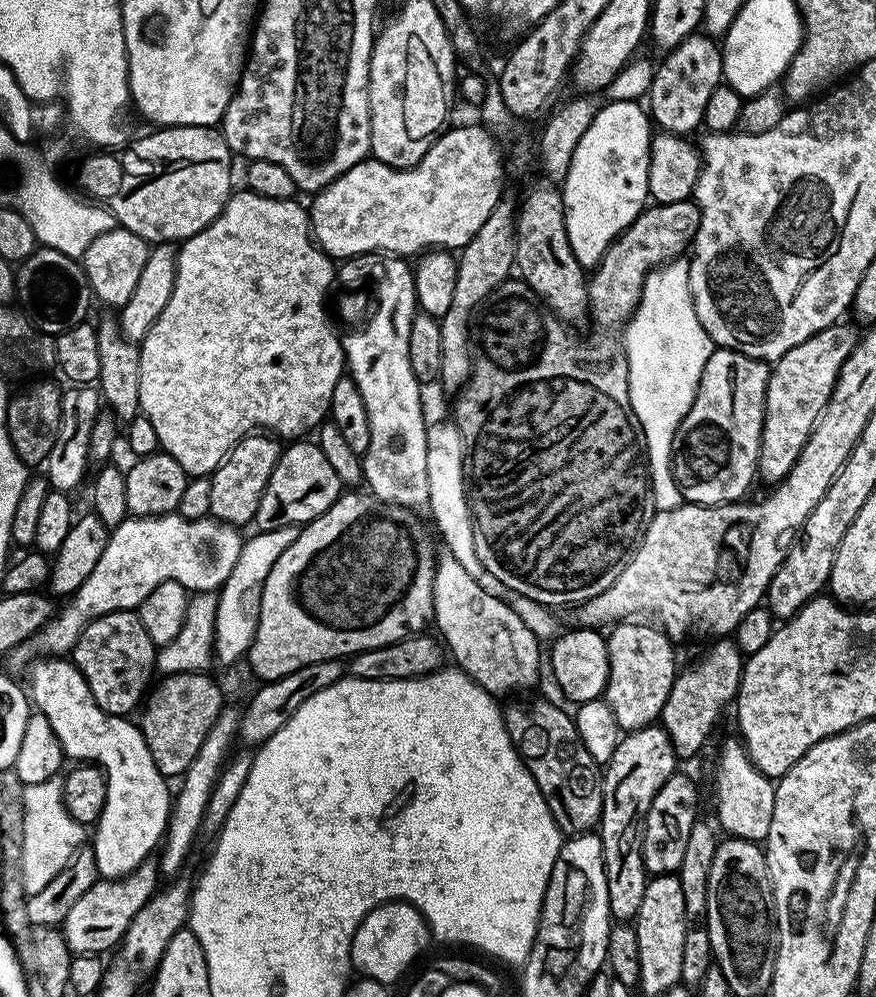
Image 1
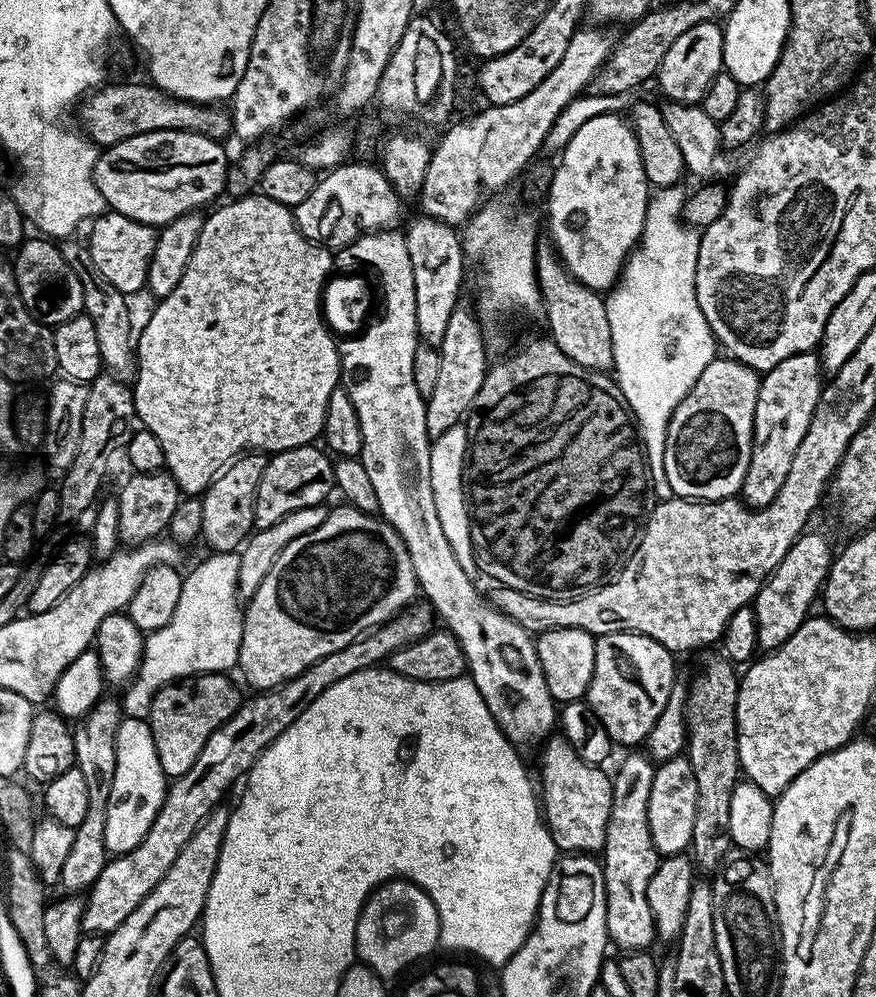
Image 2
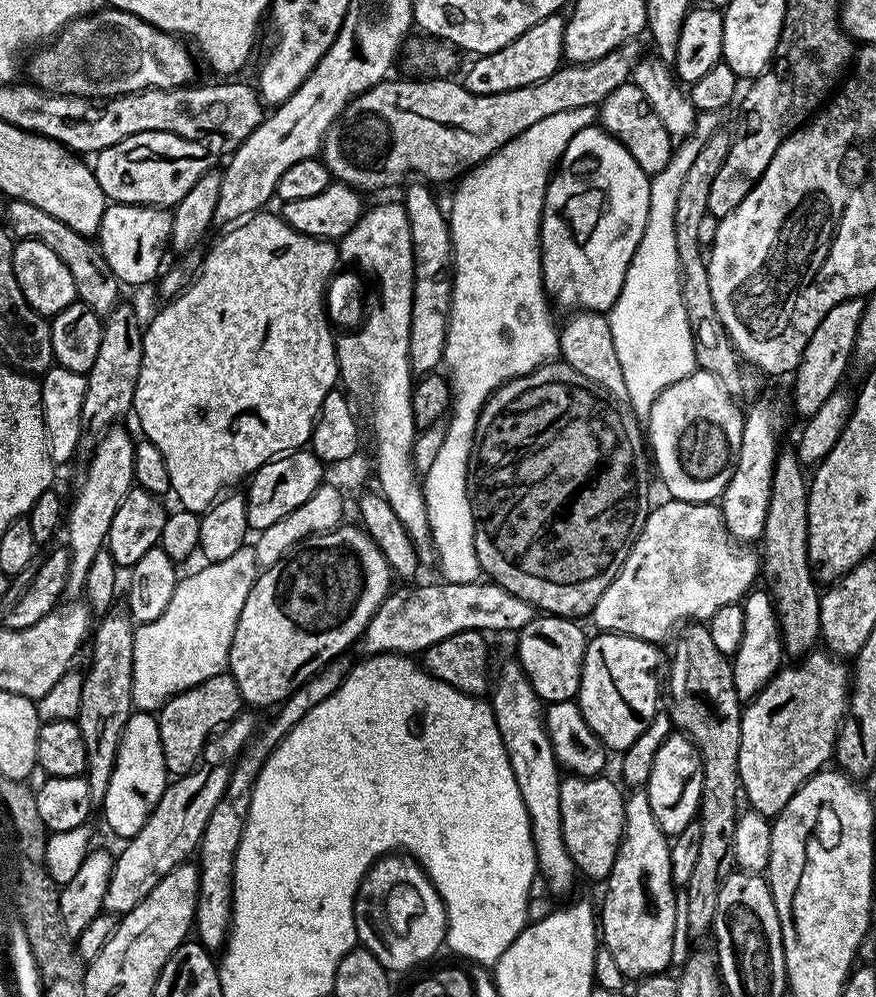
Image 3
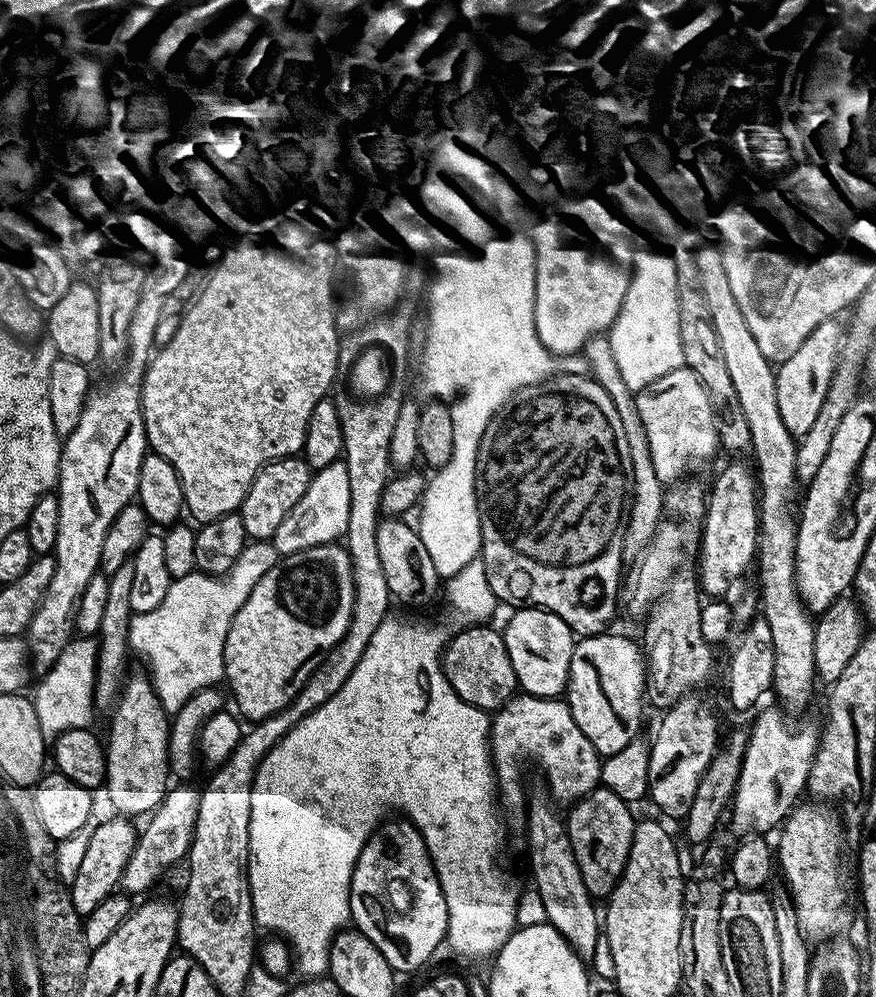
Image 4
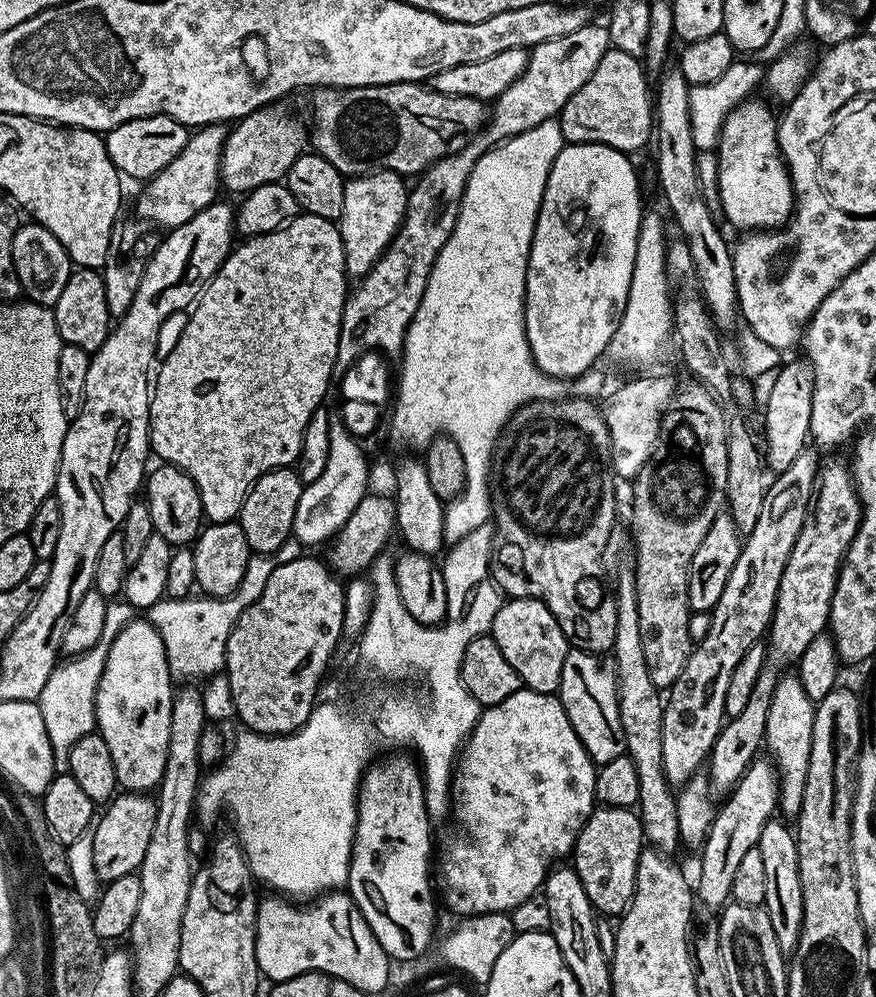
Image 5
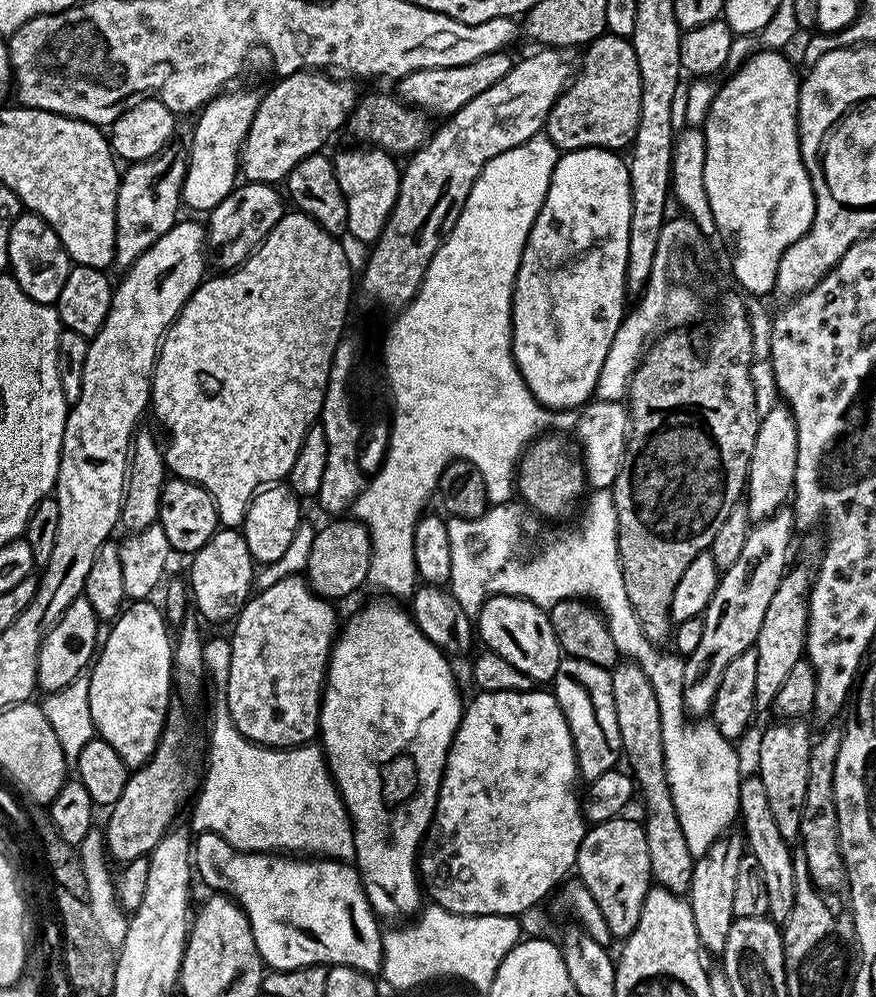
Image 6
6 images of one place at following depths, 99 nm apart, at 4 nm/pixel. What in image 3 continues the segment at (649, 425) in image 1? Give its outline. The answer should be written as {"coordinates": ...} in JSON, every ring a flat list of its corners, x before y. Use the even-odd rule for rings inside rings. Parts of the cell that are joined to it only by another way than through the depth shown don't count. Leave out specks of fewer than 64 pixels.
{"coordinates":[[719,112,699,113,693,132,673,149,671,162,651,177,646,230,642,230,642,242,638,242,638,250,634,250,634,258,626,270,622,294,618,294,611,312,607,313,610,334,614,334,614,350,618,350,618,362,626,378,626,400,640,418,647,417,650,406,654,406,654,398,658,398,666,386,674,386,674,382,682,382,682,378,697,371,694,338,686,318,686,302,682,302,678,250,671,230,674,202,683,179,707,139,723,125,722,119]]}

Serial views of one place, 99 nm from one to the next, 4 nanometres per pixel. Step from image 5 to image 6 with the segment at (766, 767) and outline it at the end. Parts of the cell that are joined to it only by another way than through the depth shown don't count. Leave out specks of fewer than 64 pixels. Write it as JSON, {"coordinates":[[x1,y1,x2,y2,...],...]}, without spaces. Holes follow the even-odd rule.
{"coordinates":[[732,835,721,836,712,843,710,850,706,850,706,854,695,857,693,878,686,893,687,902,694,914,694,930,698,930,700,947,705,953,723,953,726,938,730,935,730,926,736,919,734,890,738,879,738,862,742,862,746,854,746,845,743,835]]}

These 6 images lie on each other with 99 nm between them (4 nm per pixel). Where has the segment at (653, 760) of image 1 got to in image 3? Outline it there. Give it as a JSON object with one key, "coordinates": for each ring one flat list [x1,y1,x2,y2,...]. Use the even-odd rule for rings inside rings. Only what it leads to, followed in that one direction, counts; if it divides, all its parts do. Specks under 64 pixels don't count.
{"coordinates":[[632,790,627,793,624,802,624,833,622,834,622,842,618,850,618,856,614,858,614,866,610,870,606,881,608,889,604,892,604,905,598,908,598,932,602,937,603,947,610,950,610,954,614,954,614,963,618,965,618,970,622,970,622,974,626,978,639,978,642,976,653,976,659,972,668,972,670,966,668,963,672,960,672,951,676,948,676,920,678,924,678,892,672,883,672,871,670,870,670,840,664,835,664,831,658,826,658,818,654,818,654,809,650,806,650,798,647,791]]}

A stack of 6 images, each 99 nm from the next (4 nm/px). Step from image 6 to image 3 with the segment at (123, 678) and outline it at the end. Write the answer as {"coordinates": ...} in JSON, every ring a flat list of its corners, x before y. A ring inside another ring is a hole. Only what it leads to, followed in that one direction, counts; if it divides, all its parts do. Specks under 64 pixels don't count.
{"coordinates":[[148,710,133,711,120,739,114,774,110,774,110,786,102,801,104,820,108,823,109,830,116,836,124,836,123,838,136,836,138,830,146,826,154,806,158,806,169,783,170,775,162,754,157,717]]}

